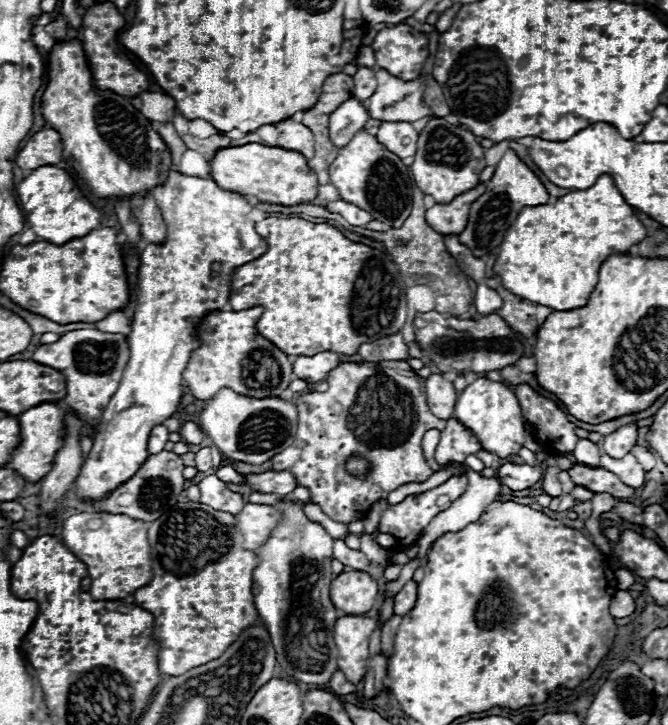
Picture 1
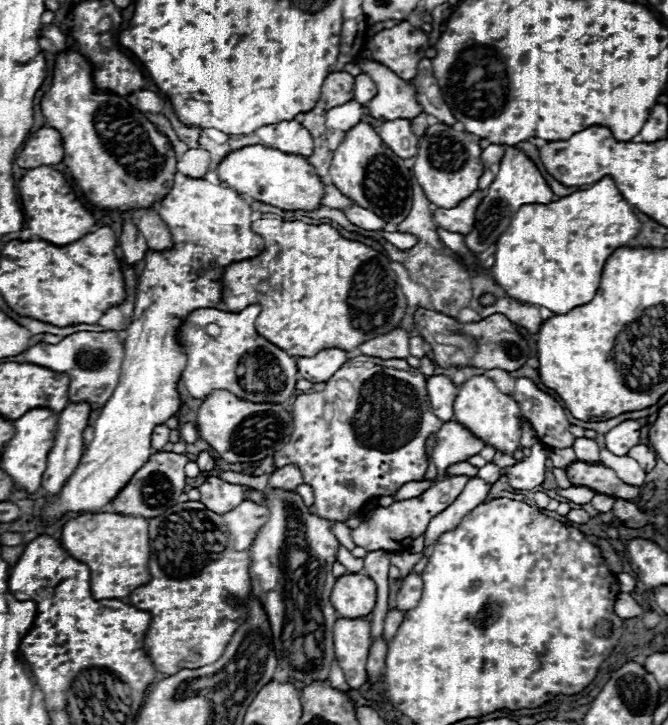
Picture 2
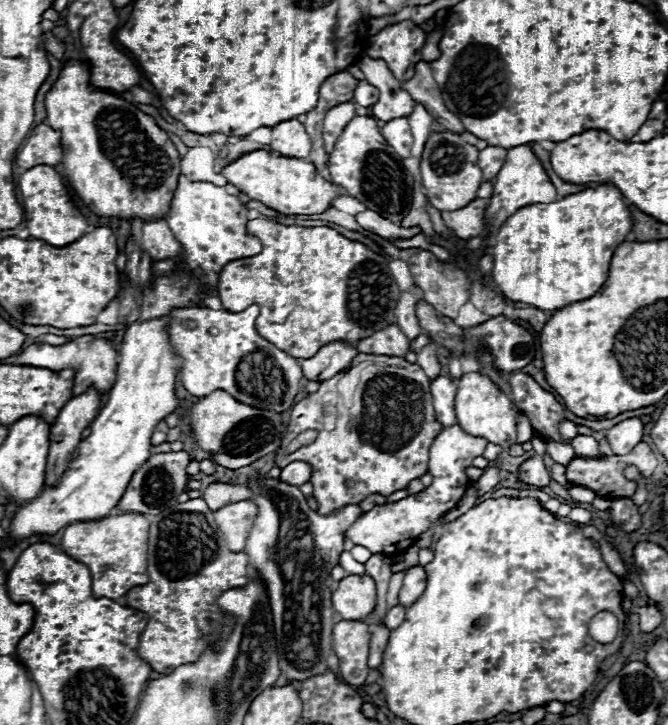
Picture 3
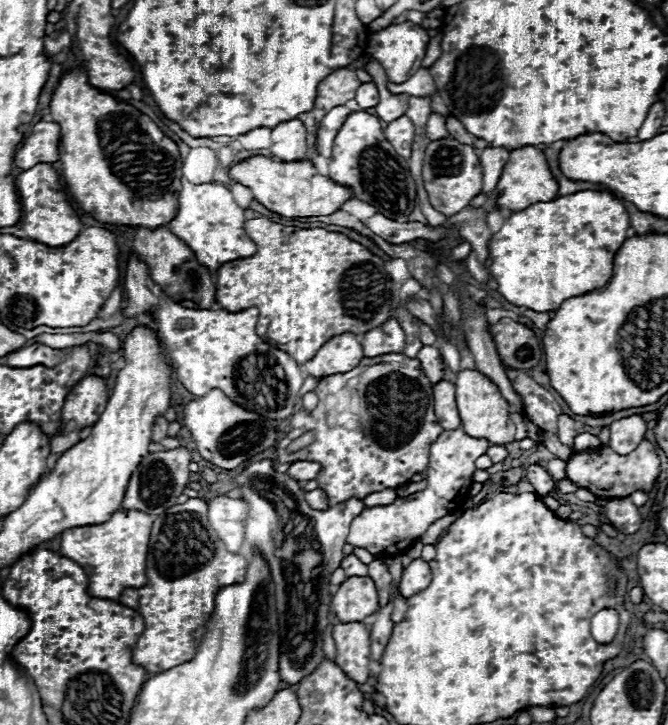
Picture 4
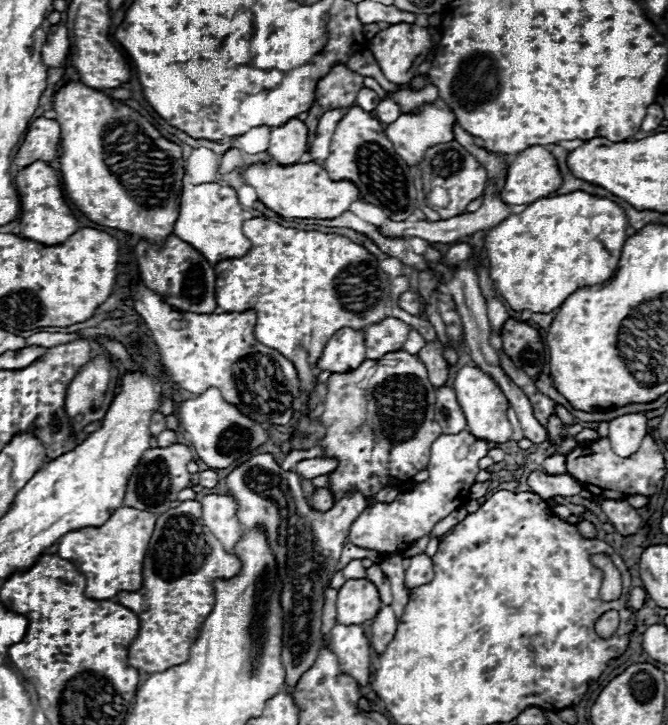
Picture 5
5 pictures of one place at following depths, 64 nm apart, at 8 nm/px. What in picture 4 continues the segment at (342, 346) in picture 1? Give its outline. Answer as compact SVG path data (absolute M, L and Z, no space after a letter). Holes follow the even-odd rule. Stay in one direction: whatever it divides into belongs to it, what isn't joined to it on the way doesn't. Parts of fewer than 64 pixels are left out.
M252 218L244 224L246 234L258 246L250 258L224 262L214 276L216 300L228 312L240 312L246 308L258 308L256 334L270 346L290 354L300 366L316 356L316 352L334 336L342 332L362 334L378 328L392 318L392 300L398 292L398 284L384 270L384 260L372 254L362 244L350 240L344 234L328 232L322 228L296 228L282 226L268 218Z

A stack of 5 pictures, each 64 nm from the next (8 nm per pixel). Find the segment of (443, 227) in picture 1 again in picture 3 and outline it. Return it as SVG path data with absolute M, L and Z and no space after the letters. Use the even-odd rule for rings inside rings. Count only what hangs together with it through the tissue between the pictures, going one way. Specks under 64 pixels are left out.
M472 200L468 206L456 210L456 212L442 212L442 218L454 234L468 240L474 236L480 236L484 230L484 210L488 206L488 200Z

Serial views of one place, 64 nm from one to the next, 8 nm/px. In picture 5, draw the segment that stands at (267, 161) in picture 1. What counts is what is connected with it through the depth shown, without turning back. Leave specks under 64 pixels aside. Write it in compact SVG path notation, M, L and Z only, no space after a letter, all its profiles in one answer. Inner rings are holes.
M298 162L294 166L250 166L244 170L244 180L258 192L258 200L284 218L338 218L348 212L350 204L362 200L356 184L328 178L326 170L316 162Z

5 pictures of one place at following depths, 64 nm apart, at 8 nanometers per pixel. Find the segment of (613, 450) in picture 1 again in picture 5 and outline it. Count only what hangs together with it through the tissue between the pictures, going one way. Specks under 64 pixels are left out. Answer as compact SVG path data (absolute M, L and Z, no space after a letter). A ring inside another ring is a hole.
M644 412L624 414L624 416L610 420L610 434L608 436L610 436L612 450L622 458L634 454L640 448L642 438L648 432L646 422L648 422L648 418Z

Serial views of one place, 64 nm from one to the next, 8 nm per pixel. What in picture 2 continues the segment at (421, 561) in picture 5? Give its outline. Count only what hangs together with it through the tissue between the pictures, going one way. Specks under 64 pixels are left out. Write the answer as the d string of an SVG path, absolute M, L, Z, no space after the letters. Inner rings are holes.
M414 572L408 574L404 578L404 582L402 582L402 588L398 590L396 608L402 610L402 612L412 610L418 604L420 596L422 596L422 586L424 586L424 582L422 582L422 576L420 574L414 574Z

